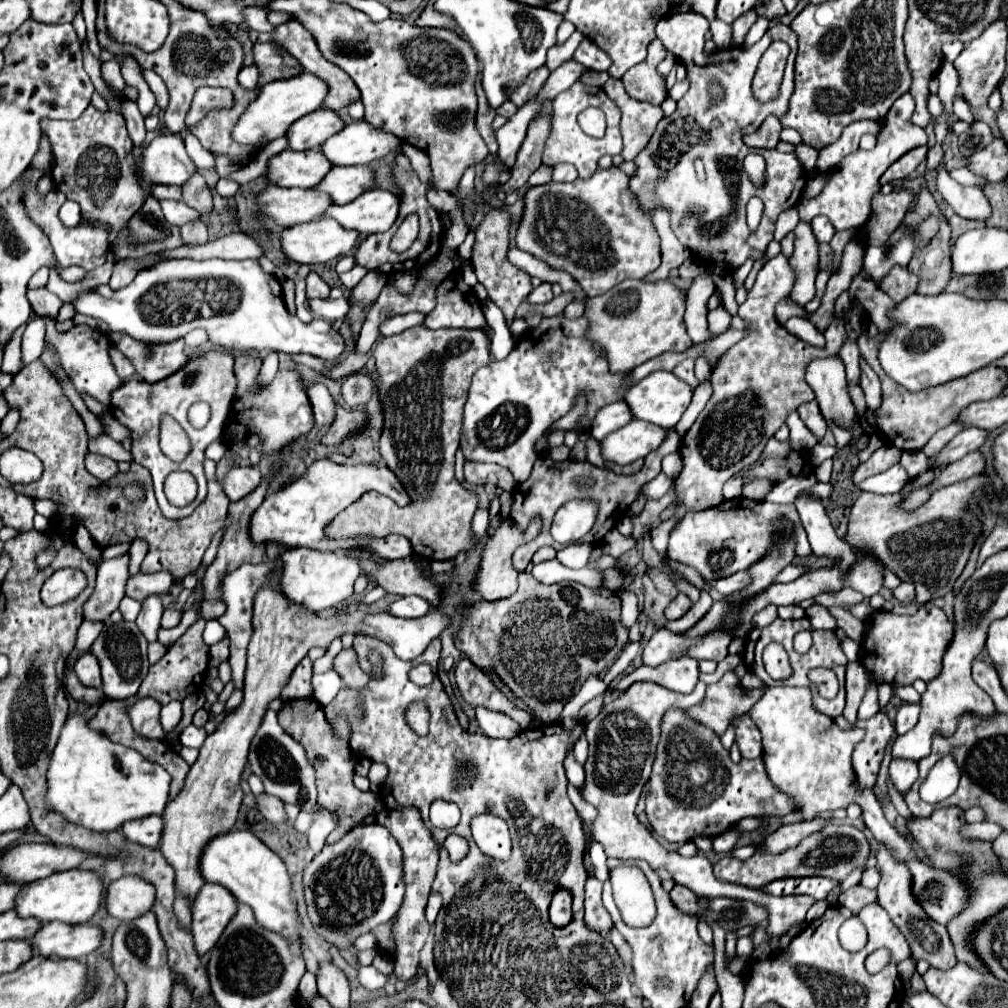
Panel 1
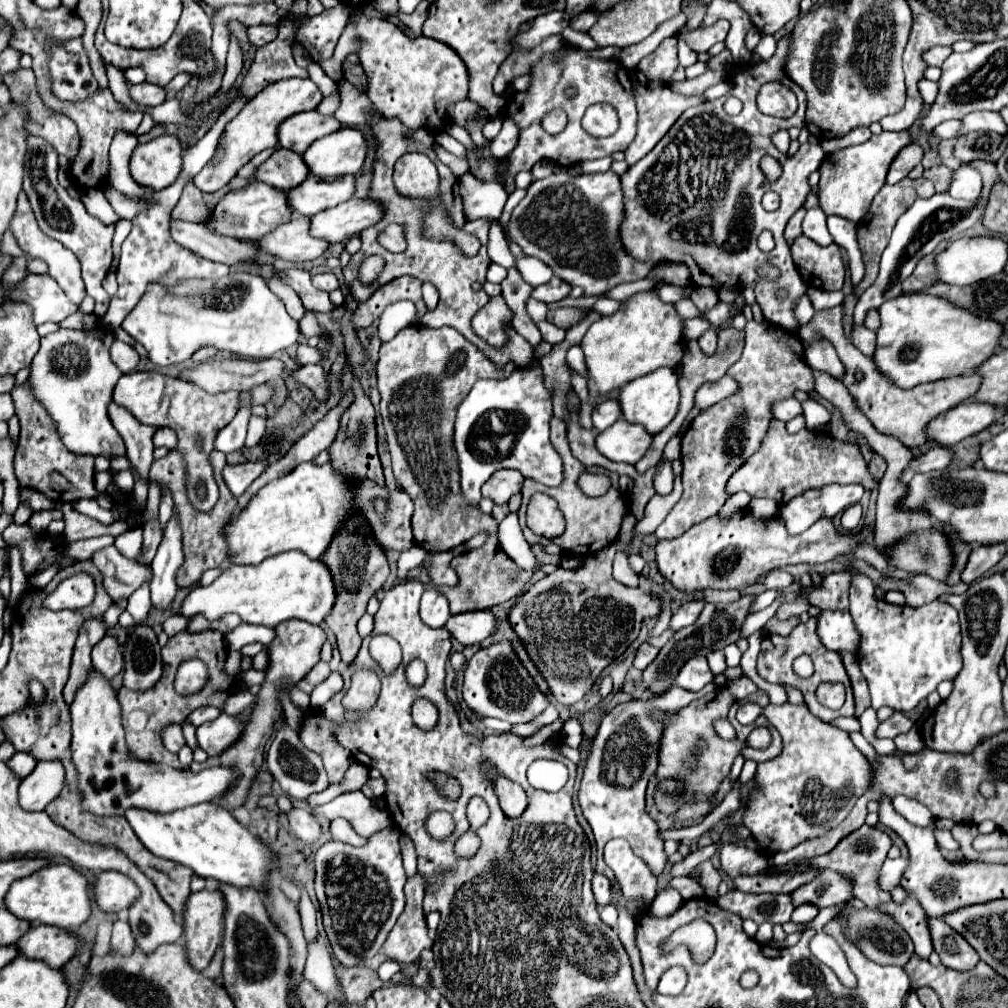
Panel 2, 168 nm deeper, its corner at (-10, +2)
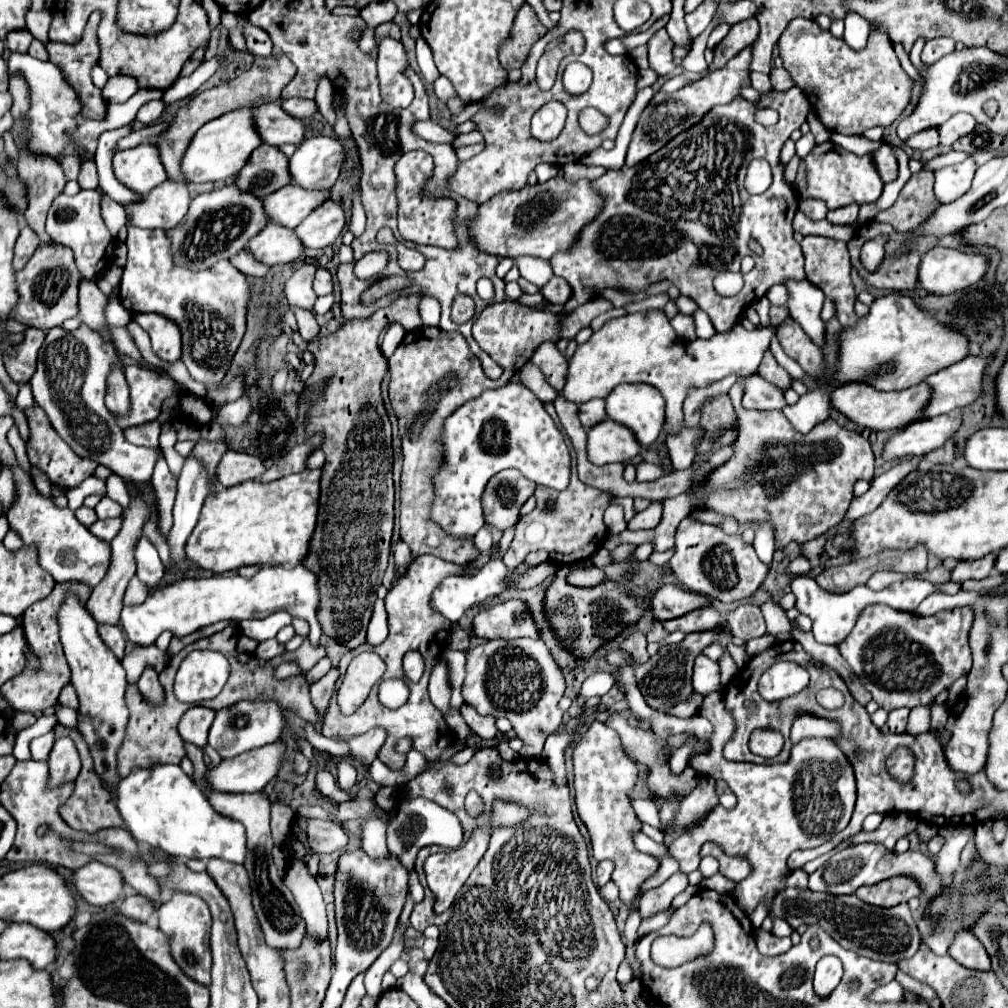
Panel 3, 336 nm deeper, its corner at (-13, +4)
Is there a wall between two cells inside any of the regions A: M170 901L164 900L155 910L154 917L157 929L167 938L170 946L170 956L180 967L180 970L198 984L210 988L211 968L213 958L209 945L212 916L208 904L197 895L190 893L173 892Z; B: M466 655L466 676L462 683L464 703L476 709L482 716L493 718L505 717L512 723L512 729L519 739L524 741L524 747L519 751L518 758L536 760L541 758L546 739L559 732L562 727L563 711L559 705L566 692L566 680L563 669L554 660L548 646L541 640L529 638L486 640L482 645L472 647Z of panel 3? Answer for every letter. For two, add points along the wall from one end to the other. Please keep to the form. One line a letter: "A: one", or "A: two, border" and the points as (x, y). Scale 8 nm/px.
A: one
B: one

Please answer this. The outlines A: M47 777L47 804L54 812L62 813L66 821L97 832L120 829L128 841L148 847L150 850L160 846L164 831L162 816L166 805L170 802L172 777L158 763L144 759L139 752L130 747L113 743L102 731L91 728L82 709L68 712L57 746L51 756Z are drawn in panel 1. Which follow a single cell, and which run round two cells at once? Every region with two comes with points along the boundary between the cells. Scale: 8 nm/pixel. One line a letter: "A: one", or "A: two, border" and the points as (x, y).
A: two, border (161, 816), (150, 815), (126, 820), (120, 828)

